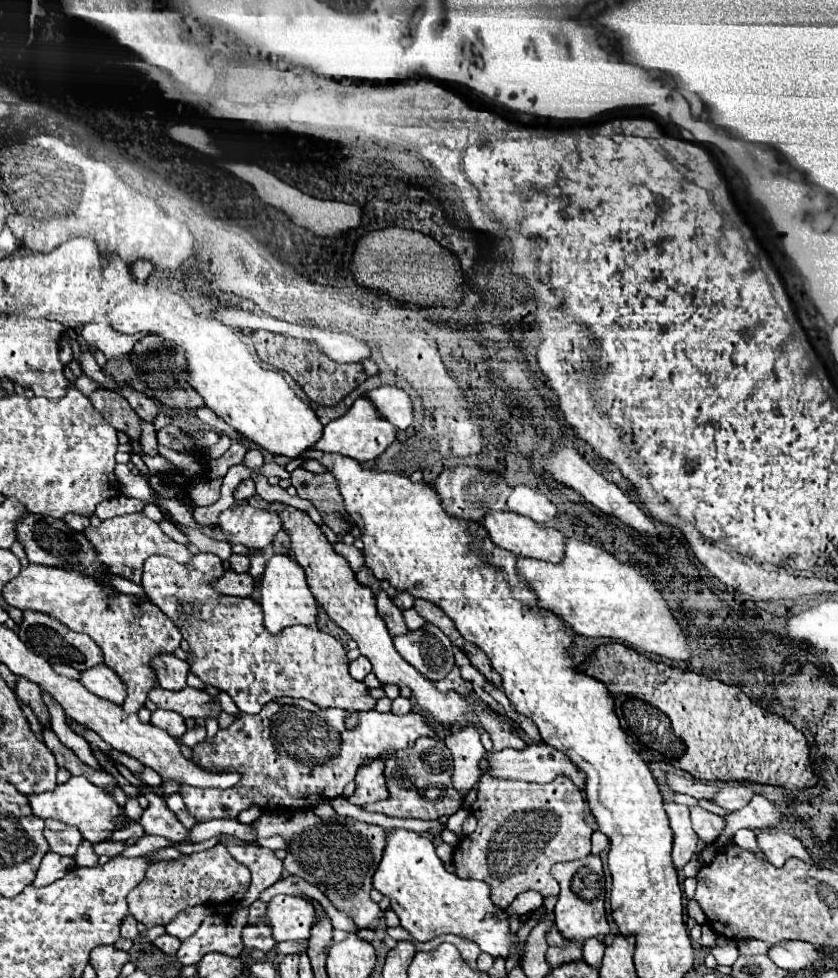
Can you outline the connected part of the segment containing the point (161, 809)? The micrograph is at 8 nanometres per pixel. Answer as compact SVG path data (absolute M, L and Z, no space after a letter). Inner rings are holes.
M140 781L140 787L142 787L142 795L150 801L148 809L140 817L140 825L144 827L144 833L146 835L162 835L174 843L180 843L182 839L186 839L186 827L166 807L166 801L160 795L156 795L142 781Z

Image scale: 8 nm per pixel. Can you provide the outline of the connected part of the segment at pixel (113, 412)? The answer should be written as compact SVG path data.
M98 387L92 395L88 395L92 405L102 413L102 417L118 431L124 431L130 439L140 437L140 417L130 407L130 403L118 395L116 391Z

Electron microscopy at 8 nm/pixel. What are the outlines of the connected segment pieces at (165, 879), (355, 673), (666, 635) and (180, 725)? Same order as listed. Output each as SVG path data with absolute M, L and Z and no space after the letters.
M222 843L214 847L184 855L174 861L156 861L146 871L144 881L128 893L128 909L136 921L146 927L166 925L176 913L192 905L220 905L238 903L250 887L250 871L238 863Z
M358 657L358 659L350 661L350 675L356 681L362 681L370 671L372 671L372 667L370 667L370 661L366 657Z
M566 539L564 547L560 563L526 557L518 557L516 561L516 571L536 595L538 607L560 615L566 625L580 635L608 637L638 653L654 653L674 661L688 659L684 631L650 579L632 565L620 563L608 551L590 543Z
M156 709L152 713L152 719L150 723L154 727L160 727L164 729L166 733L170 733L172 737L182 737L186 733L186 725L184 725L184 717L174 713L174 711L168 711L168 709Z

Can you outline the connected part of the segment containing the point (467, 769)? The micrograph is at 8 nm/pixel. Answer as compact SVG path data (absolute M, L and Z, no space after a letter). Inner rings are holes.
M468 725L462 731L448 735L444 743L454 757L452 785L462 797L466 797L470 789L476 785L476 781L480 779L480 761L486 753L480 743L480 733L478 729Z

